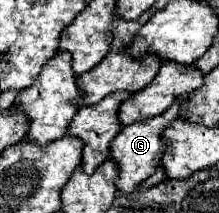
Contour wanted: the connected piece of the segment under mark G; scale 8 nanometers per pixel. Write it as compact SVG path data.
M173 105L169 107L163 115L159 117L153 117L153 119L145 119L145 121L137 121L133 125L127 125L123 127L119 133L117 133L117 139L111 141L111 147L109 147L109 159L113 163L117 163L119 167L119 179L117 179L117 189L121 193L133 193L147 177L151 177L155 173L155 169L159 167L159 161L161 161L161 155L165 151L165 141L161 139L161 131L173 121L177 119L177 111L179 111L179 105Z

